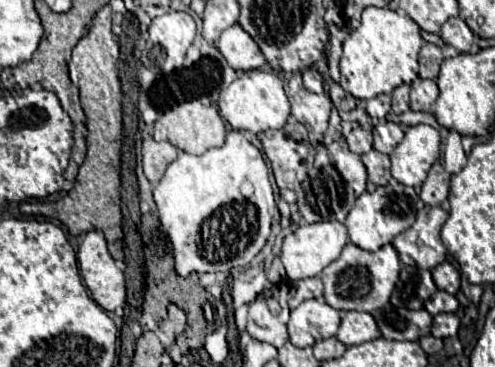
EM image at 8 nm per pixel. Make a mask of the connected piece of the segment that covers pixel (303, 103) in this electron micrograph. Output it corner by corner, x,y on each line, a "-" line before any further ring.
296,73
286,83
286,95
292,103
292,115
308,129
312,145
320,145
324,139
324,131
328,127
330,111
332,111
332,101
328,94
310,93
302,85
300,73

